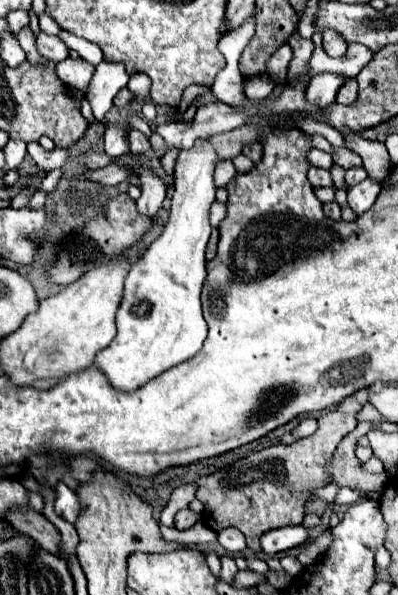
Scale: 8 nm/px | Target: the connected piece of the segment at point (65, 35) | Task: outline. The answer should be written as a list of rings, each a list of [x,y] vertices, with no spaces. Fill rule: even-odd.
[[[61,32],[59,38],[61,38],[61,40],[63,40],[71,50],[75,50],[83,60],[87,60],[89,64],[97,66],[97,64],[103,60],[103,54],[101,54],[99,46],[87,42],[85,38],[77,38],[77,36],[69,34],[69,32]]]

